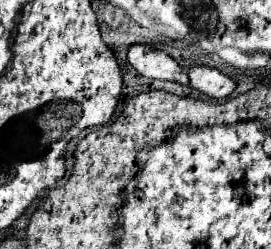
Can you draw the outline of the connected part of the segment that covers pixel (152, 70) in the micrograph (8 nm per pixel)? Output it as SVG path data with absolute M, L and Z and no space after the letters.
M131 46L129 48L129 64L147 78L171 80L179 84L189 84L187 72L163 50L155 50L151 46Z

